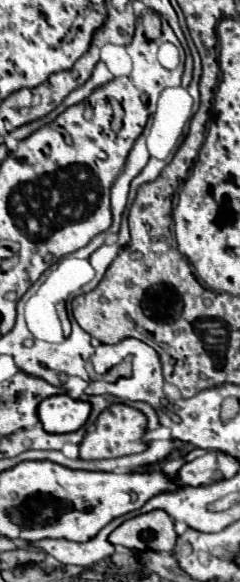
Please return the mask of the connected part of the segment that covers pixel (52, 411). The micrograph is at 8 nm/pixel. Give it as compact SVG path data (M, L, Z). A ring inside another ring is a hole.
M53 395L41 401L37 415L47 433L73 433L85 425L91 413L87 401L75 401L69 395Z

